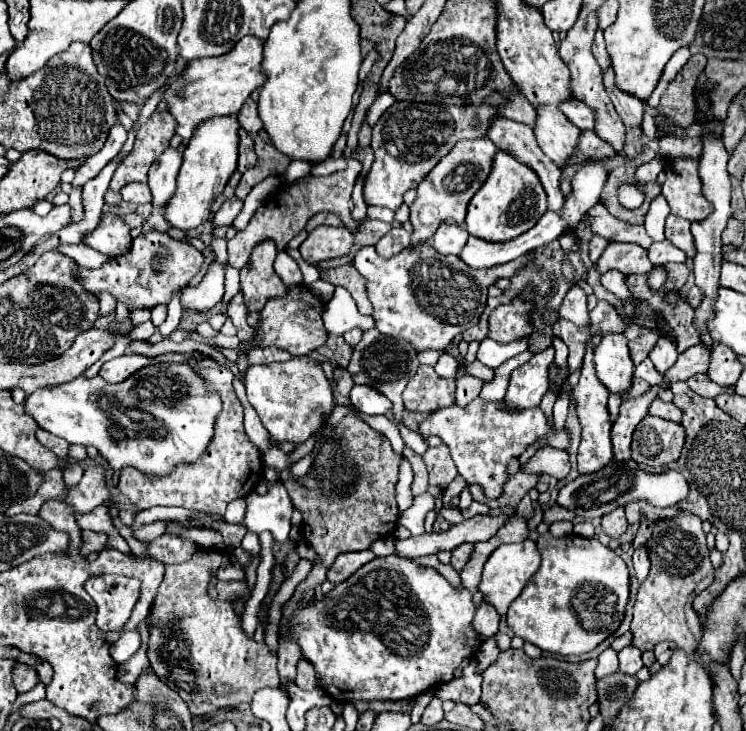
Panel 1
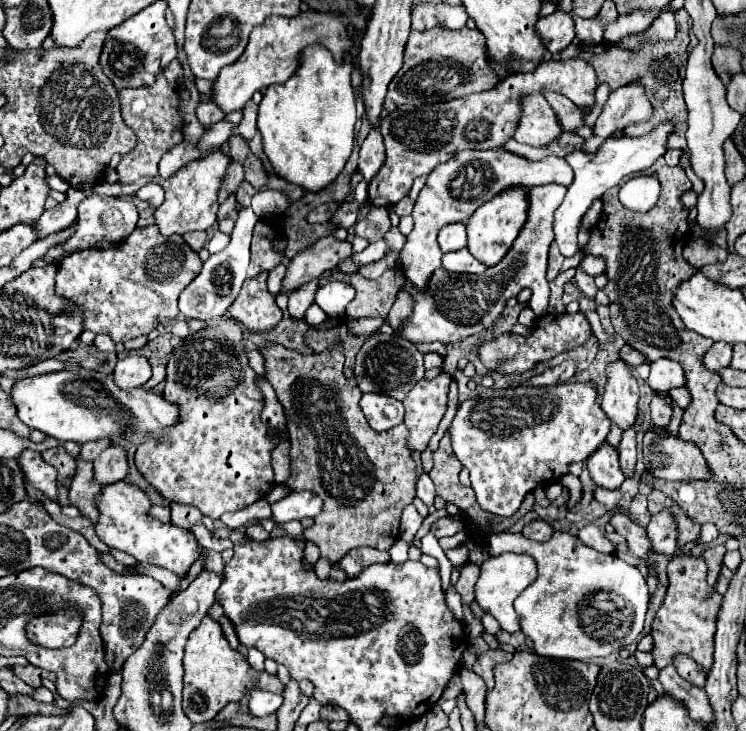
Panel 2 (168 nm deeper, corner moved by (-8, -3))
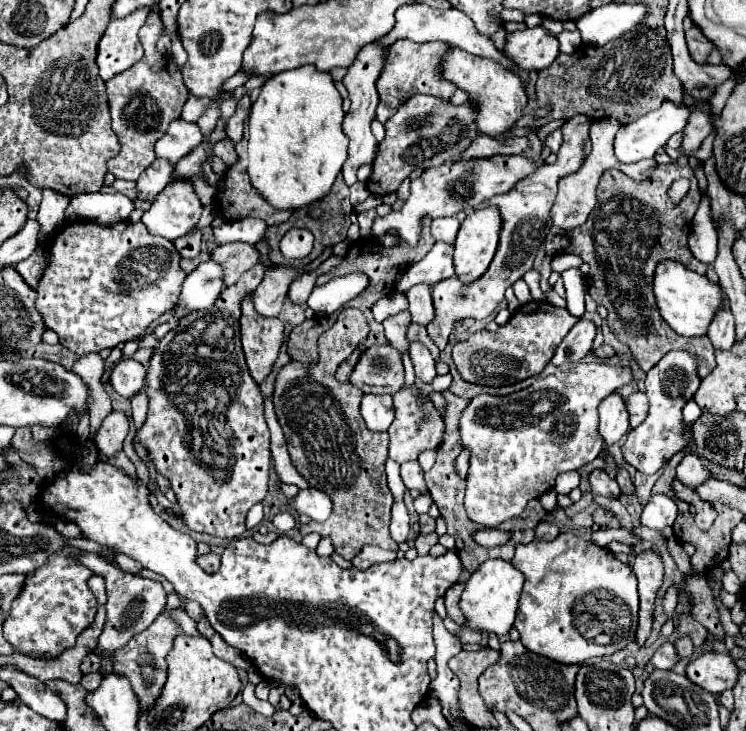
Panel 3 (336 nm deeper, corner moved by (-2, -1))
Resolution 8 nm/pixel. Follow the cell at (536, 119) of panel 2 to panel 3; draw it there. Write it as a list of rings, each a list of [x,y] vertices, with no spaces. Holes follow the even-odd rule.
[[[451,48],[449,56],[445,56],[443,60],[443,76],[447,76],[447,80],[455,82],[459,88],[467,90],[469,98],[477,102],[477,110],[479,110],[477,126],[483,134],[505,136],[517,126],[519,118],[523,116],[523,110],[527,106],[523,80],[517,74],[503,68],[501,64],[463,52],[461,48]]]

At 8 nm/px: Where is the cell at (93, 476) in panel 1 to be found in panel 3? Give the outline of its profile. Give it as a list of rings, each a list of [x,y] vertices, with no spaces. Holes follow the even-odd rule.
[[[111,412],[105,420],[101,430],[95,436],[95,446],[101,454],[101,460],[113,458],[117,452],[123,450],[123,440],[129,432],[129,418],[123,412]]]

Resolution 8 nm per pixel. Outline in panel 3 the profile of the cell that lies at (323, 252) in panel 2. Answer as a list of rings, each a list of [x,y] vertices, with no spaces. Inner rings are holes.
[[[271,266],[263,282],[253,292],[253,304],[261,316],[279,316],[289,286],[307,270],[307,266]]]

